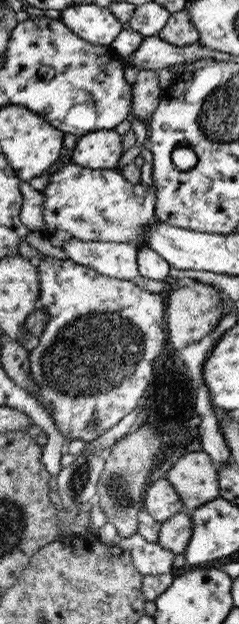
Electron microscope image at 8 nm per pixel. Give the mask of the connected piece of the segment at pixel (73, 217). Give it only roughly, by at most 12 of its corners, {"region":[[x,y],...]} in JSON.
{"region":[[71,163],[41,190],[42,236],[148,247],[156,185]]}

